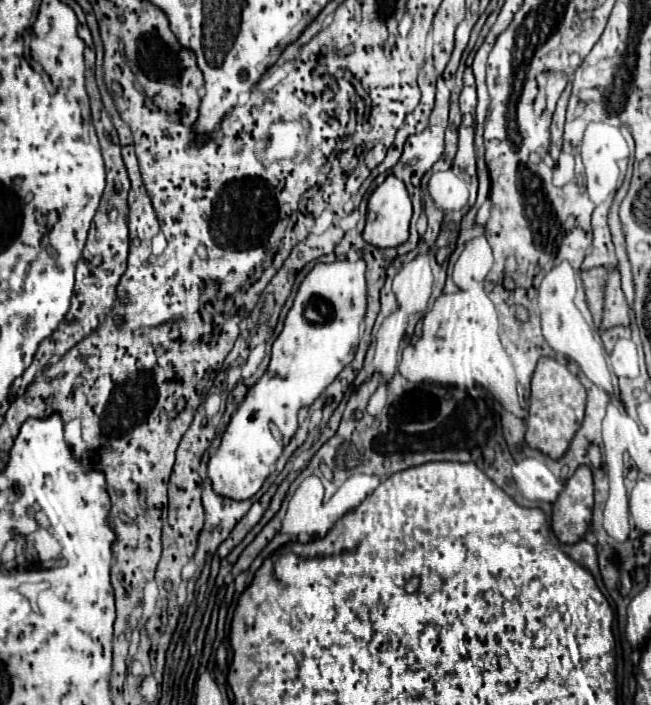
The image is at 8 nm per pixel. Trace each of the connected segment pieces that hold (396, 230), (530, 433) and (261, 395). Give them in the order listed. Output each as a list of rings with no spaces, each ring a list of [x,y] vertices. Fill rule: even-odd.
[[[388,175],[386,181],[382,185],[378,185],[368,199],[366,227],[364,227],[362,237],[366,243],[380,247],[380,249],[398,247],[408,239],[410,217],[412,217],[412,201],[410,201],[410,195],[408,195],[404,183],[400,179],[396,179],[394,175]]]
[[[542,357],[532,377],[532,397],[530,397],[530,415],[526,419],[526,443],[550,459],[560,459],[568,447],[572,437],[582,425],[586,407],[586,389],[578,381],[574,373],[568,371],[566,365]]]
[[[362,259],[350,261],[334,261],[334,263],[318,263],[302,281],[298,295],[294,299],[292,309],[286,315],[284,329],[276,337],[272,345],[272,359],[266,373],[256,381],[256,385],[248,391],[244,403],[232,415],[232,421],[222,437],[218,451],[208,461],[208,477],[218,495],[228,499],[244,501],[250,499],[270,475],[274,463],[282,455],[284,445],[290,443],[292,435],[298,429],[298,411],[302,407],[310,407],[320,393],[338,377],[338,373],[354,359],[358,347],[360,323],[366,313],[366,279],[364,279],[366,263]]]

